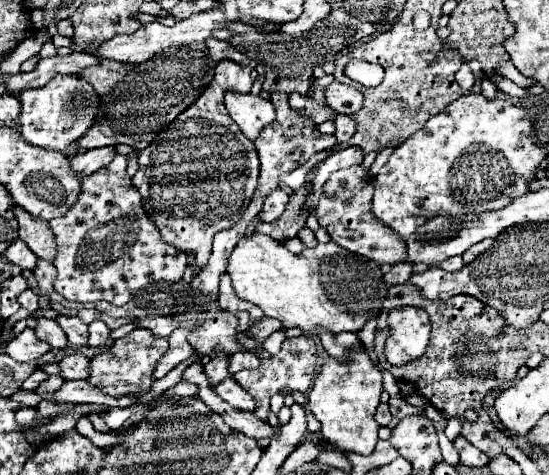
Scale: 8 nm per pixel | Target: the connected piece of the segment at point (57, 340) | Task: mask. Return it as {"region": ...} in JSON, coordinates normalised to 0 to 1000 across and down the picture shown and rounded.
{"region":[[[73,669],[69,686],[66,686],[66,707],[77,720],[87,720],[95,733],[120,733],[124,728],[124,712],[102,674]]]}

